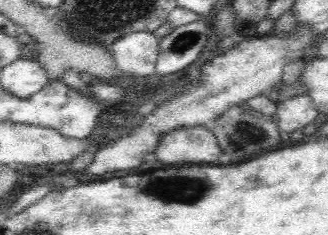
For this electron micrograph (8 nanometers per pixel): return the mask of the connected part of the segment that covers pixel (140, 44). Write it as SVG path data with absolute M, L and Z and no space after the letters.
M129 33L113 43L111 54L122 75L145 77L156 73L160 39L152 33Z

